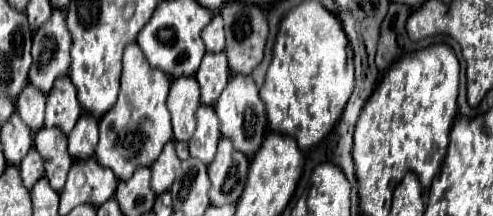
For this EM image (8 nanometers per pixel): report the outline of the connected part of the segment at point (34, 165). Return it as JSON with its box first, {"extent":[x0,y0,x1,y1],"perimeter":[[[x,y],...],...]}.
{"extent":[20,148,44,190],"perimeter":[[[34,148],[28,150],[28,154],[20,162],[20,172],[22,172],[22,182],[28,190],[32,190],[32,186],[44,176],[44,160]]]}

